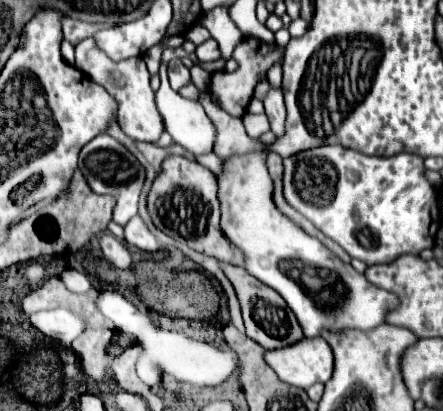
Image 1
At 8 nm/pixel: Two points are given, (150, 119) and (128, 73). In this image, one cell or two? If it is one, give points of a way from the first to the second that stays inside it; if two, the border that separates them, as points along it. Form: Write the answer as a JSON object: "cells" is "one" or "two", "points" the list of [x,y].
{"cells":"one","points":[[135,96]]}

